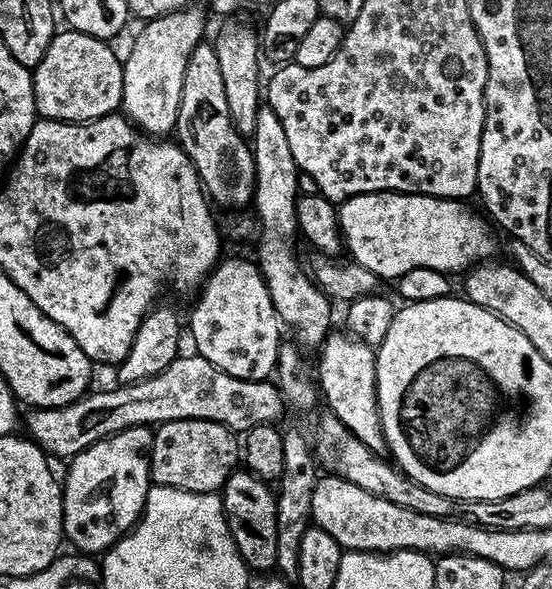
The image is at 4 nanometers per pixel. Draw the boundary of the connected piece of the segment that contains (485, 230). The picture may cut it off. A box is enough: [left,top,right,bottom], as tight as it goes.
[337,192,496,280]

